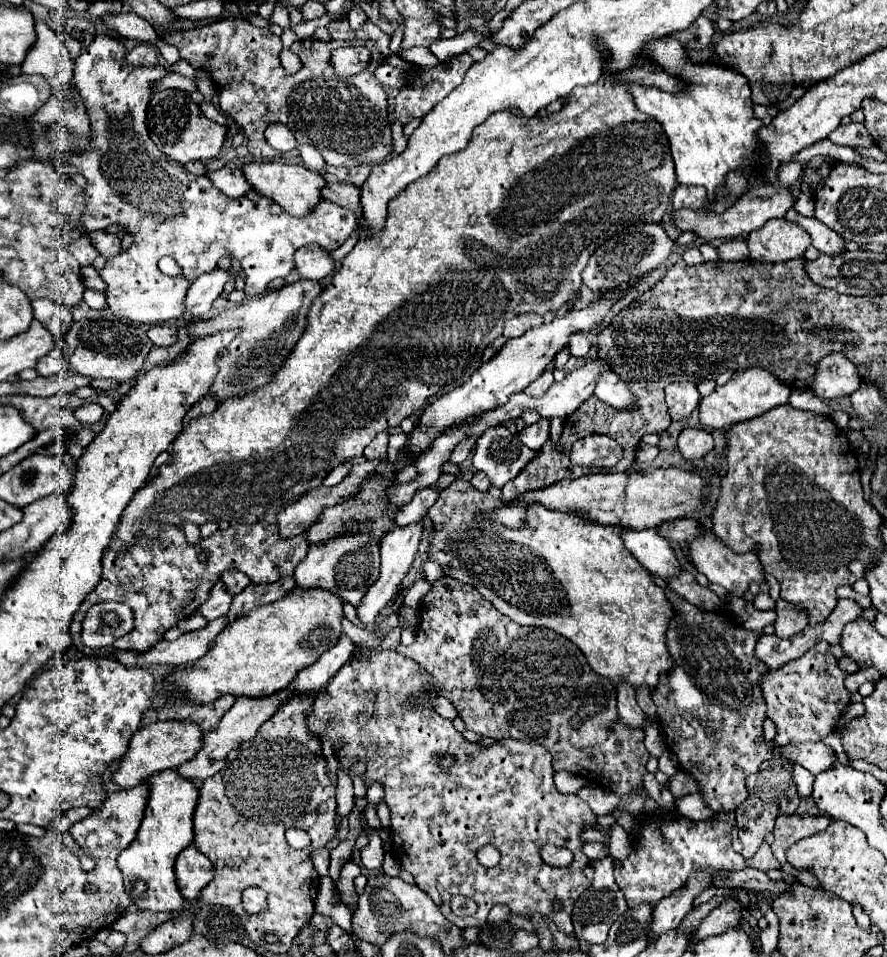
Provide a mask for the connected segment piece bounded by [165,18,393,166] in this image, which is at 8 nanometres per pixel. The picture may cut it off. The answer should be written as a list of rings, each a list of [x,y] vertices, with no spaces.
[[[225,18],[195,30],[173,32],[165,36],[165,42],[177,46],[181,58],[193,68],[203,68],[213,76],[219,90],[219,106],[243,128],[247,148],[255,160],[279,158],[279,152],[265,140],[267,126],[275,122],[289,126],[299,144],[315,146],[331,166],[375,164],[383,162],[393,152],[389,96],[373,74],[375,68],[383,64],[383,54],[371,40],[353,40],[353,46],[367,46],[373,60],[369,68],[351,78],[335,74],[329,62],[335,48],[351,42],[299,40],[291,50],[299,56],[301,70],[285,74],[279,62],[279,52],[283,48],[279,36],[269,28],[253,26],[245,18]]]

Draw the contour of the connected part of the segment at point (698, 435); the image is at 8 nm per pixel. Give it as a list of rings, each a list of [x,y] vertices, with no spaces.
[[[685,428],[679,434],[679,452],[685,460],[703,458],[713,450],[713,436],[703,428]]]

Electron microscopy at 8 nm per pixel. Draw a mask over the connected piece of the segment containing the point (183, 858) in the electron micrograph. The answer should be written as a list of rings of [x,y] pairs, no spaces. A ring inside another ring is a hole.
[[[191,844],[177,856],[175,876],[181,896],[185,900],[195,900],[199,898],[199,892],[205,888],[205,884],[209,884],[213,878],[213,864]]]

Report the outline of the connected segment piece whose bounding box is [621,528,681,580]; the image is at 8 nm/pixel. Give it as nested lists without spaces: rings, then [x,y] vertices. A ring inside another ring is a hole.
[[[655,528],[647,530],[623,530],[621,532],[625,548],[645,566],[651,574],[667,580],[671,576],[677,576],[681,566],[677,562],[677,556],[665,538],[657,534]]]

